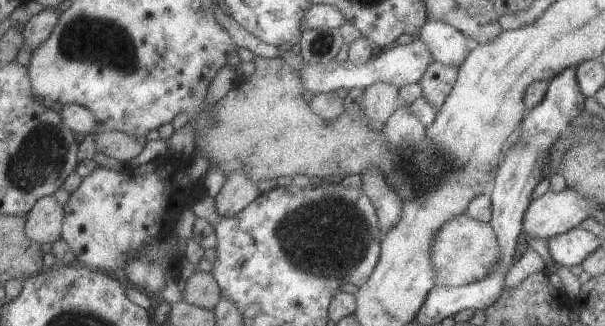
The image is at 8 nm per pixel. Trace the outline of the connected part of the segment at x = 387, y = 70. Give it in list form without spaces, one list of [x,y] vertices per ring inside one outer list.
[[[414,38],[410,43],[400,45],[394,43],[386,49],[383,49],[382,53],[363,65],[363,67],[357,67],[346,60],[345,63],[337,63],[333,60],[331,63],[313,65],[307,61],[301,65],[298,70],[303,77],[302,81],[305,85],[305,89],[309,89],[313,94],[319,95],[320,93],[329,93],[337,91],[337,89],[347,88],[353,89],[353,87],[359,87],[365,89],[366,87],[375,85],[376,83],[391,83],[396,88],[400,89],[403,86],[409,84],[418,83],[423,77],[425,70],[429,65],[434,62],[432,53],[425,43],[421,39]]]

